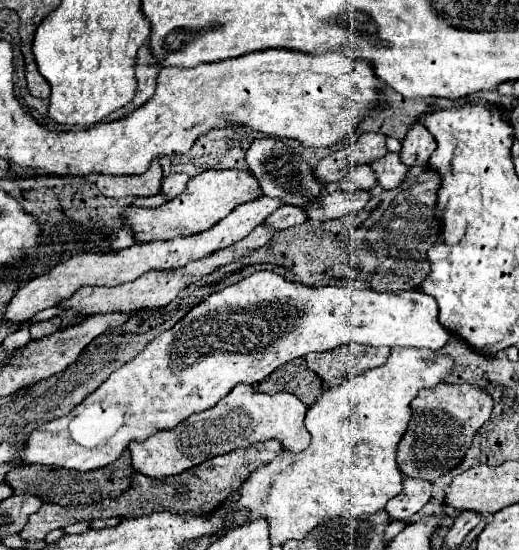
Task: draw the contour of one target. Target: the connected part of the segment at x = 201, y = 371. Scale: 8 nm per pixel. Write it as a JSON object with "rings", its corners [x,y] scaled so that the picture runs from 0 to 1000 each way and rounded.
{"rings":[[[493,493],[486,496],[482,504],[466,507],[462,515],[451,515],[443,522],[435,522],[432,529],[424,533],[412,533],[405,540],[397,540],[385,555],[370,558],[331,598],[316,602],[312,609],[304,609],[293,624],[281,627],[281,635],[262,645],[254,656],[247,656],[243,664],[235,664],[227,675],[220,675],[177,718],[170,718],[146,744],[139,744],[123,762],[108,762],[108,765],[96,765],[89,773],[81,773],[77,780],[62,784],[54,805],[46,816],[42,827],[46,827],[46,842],[69,842],[69,845],[108,845],[108,849],[127,849],[127,853],[143,853],[143,856],[177,856],[177,853],[193,853],[200,845],[212,845],[220,842],[239,816],[247,816],[250,805],[258,802],[270,802],[274,798],[285,798],[289,791],[297,791],[301,784],[320,784],[320,780],[331,780],[339,776],[343,769],[351,769],[355,762],[362,762],[366,755],[374,751],[385,751],[385,747],[397,747],[397,744],[408,744],[432,718],[439,718],[439,711],[447,711],[447,704],[455,704],[459,696],[474,696],[474,700],[486,700],[486,696],[497,696],[505,689],[513,689],[528,671],[536,671],[539,664],[547,664],[551,656],[563,656],[563,653],[574,653],[574,649],[586,649],[590,642],[624,642],[624,638],[640,638],[655,627],[671,627],[671,624],[694,624],[694,627],[717,627],[717,631],[732,631],[732,627],[744,627],[744,631],[817,631],[817,635],[829,635],[829,638],[844,638],[852,635],[867,616],[867,602],[859,595],[848,591],[844,584],[844,558],[840,558],[840,544],[832,544],[832,536],[817,536],[817,529],[809,525],[790,525],[790,529],[767,529],[767,533],[732,533],[732,529],[717,529],[717,525],[686,525],[686,522],[590,522],[582,515],[559,515],[551,511],[547,504],[524,496],[524,493]]]}

